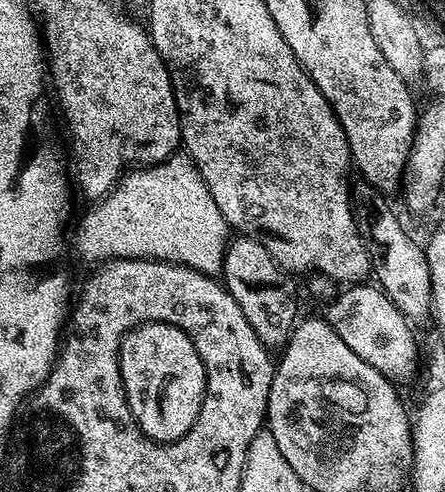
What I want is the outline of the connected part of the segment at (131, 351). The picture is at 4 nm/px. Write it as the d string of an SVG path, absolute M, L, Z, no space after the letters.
M148 321L135 325L134 328L123 337L122 346L118 352L118 358L120 359L120 375L122 376L122 382L124 383L124 391L126 392L126 398L128 399L128 407L132 411L136 423L144 431L144 435L159 443L179 441L179 439L190 430L192 423L194 423L200 415L202 400L206 398L206 368L198 354L198 346L192 343L190 336L180 327L169 325L163 321Z

